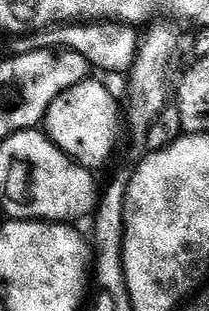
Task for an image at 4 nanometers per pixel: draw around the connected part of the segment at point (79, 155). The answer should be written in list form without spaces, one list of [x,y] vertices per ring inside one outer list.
[[[97,79],[81,81],[76,87],[68,87],[55,99],[52,107],[48,107],[44,122],[44,132],[55,145],[63,149],[73,161],[91,171],[98,171],[98,168],[109,159],[114,153],[114,144],[118,141],[118,105],[110,94],[106,85],[101,85]]]

